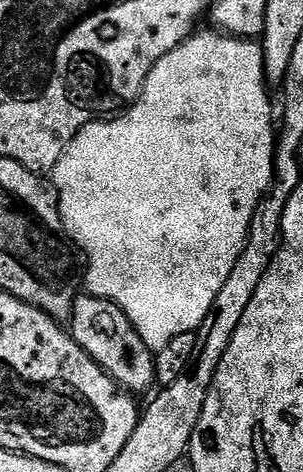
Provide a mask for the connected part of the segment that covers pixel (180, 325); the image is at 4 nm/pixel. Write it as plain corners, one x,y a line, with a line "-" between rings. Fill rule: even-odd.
220,31
201,32
194,32
188,41
184,41
182,45
175,47
175,51
163,55
163,59
155,63
155,67
147,75
140,97
124,112
112,119
93,121
83,126
75,139
71,139
51,174
51,184
57,189
63,227
69,233
70,242
80,252
81,249
85,252
85,261
89,264
89,270
86,273
84,270
83,273
84,288
92,296
114,301
137,328
143,343
147,343
147,347
154,351
167,347
167,343
171,343
175,335
196,333
201,328
223,283
227,283
227,275
231,275
235,263
239,263
239,255
243,255
245,250
255,211
273,184
275,109
273,113
273,105
269,102
271,89
265,79
261,46
256,40

